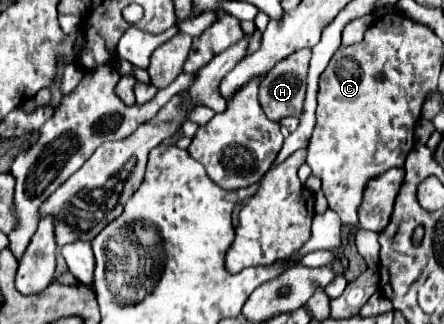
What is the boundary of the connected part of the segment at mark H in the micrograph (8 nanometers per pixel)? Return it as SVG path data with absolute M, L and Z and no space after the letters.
M309 48L297 50L297 54L277 62L261 82L259 98L269 120L281 120L285 116L301 118L307 90L309 58Z

